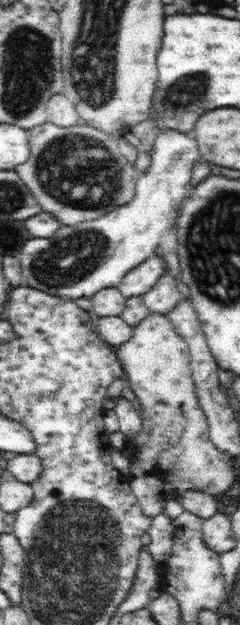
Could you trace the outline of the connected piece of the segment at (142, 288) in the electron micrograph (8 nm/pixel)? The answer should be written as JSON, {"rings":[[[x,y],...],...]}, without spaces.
{"rings":[[[158,251],[151,255],[145,262],[132,268],[117,285],[121,294],[127,299],[133,296],[142,296],[167,271],[166,262]]]}

